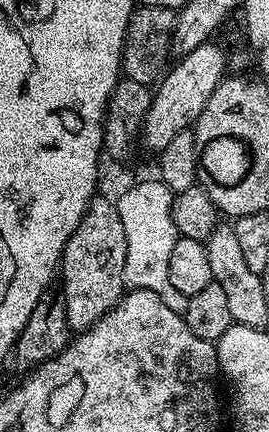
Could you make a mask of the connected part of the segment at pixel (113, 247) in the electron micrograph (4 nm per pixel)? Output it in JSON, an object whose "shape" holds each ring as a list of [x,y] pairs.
{"shape":[[[96,196],[88,205],[77,231],[65,243],[61,262],[61,296],[65,303],[68,327],[82,331],[93,327],[122,299],[125,286],[125,226],[112,198]]]}

